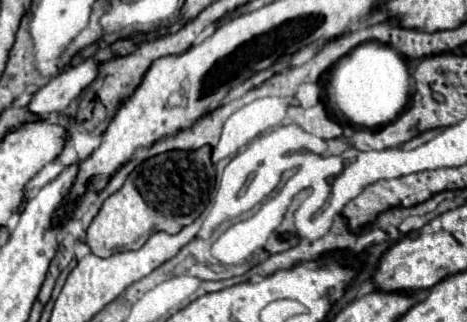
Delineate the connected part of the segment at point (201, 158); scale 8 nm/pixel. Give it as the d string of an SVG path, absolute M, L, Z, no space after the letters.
M203 146L193 152L183 152L183 150L171 150L165 154L157 154L145 162L141 162L123 184L121 190L117 190L113 196L109 196L99 210L99 214L93 218L91 226L87 228L87 246L95 256L107 258L111 254L123 252L123 250L137 250L141 248L147 238L153 232L167 232L167 234L177 234L183 226L191 224L207 206L209 202L209 192L215 186L215 168L211 162L211 148Z

